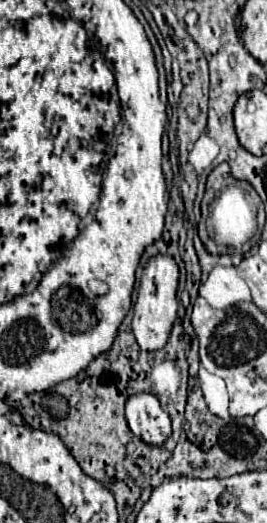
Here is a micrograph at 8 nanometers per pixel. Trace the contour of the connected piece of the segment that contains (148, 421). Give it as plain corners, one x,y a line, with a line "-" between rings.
133,393
125,403
129,429
145,443
161,445
171,435
171,419
163,411
159,399
151,393

